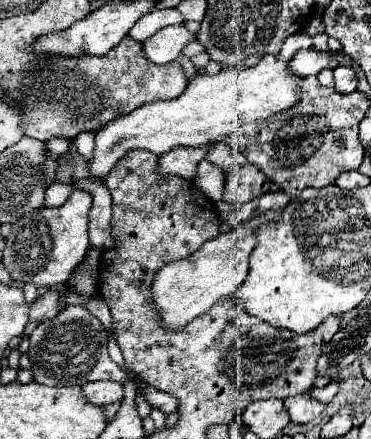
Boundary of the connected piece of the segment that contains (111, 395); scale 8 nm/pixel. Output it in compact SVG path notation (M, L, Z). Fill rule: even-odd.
M94 381L82 387L86 399L94 405L110 405L120 403L124 399L124 387L116 381Z

